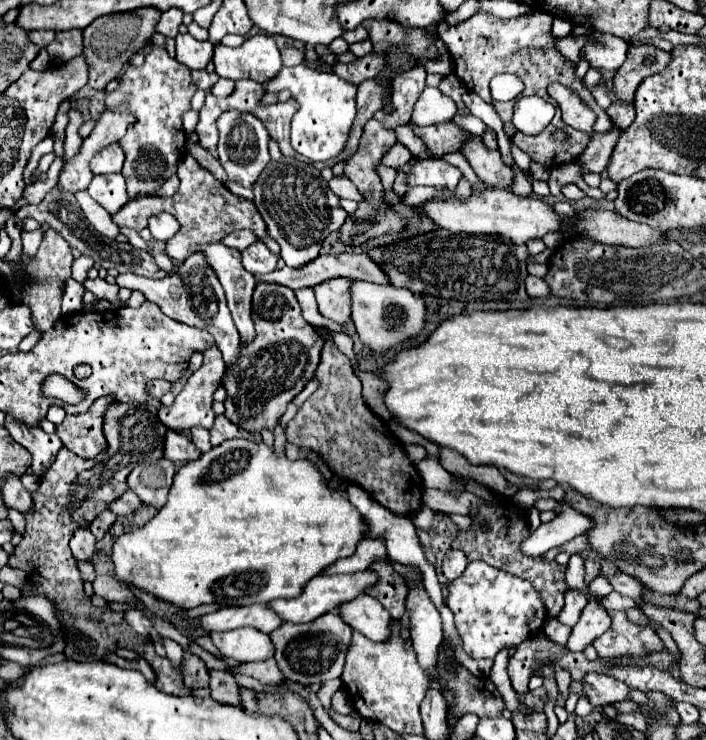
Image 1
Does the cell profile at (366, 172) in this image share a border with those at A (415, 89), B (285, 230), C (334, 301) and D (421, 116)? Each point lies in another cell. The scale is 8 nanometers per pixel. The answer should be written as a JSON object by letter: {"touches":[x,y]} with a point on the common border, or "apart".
{"A":{"touches":[382,125]},"B":{"touches":[343,222]},"C":"apart","D":"apart"}

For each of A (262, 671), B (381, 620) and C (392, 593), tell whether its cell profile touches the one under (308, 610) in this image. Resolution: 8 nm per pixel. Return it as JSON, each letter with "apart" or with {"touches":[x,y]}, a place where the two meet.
{"A":"apart","B":{"touches":[352,599]},"C":{"touches":[377,580]}}

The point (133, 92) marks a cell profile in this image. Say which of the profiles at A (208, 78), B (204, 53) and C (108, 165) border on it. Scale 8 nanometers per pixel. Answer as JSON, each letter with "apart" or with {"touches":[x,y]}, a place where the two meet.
{"A":{"touches":[193,80]},"B":{"touches":[183,64]},"C":{"touches":[124,155]}}

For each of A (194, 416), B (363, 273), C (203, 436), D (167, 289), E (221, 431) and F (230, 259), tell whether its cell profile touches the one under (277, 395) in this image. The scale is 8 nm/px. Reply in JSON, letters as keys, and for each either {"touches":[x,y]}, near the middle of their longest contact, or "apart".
{"A":{"touches":[223,376]},"B":{"touches":[278,284]},"C":"apart","D":{"touches":[237,358]},"E":{"touches":[229,420]},"F":{"touches":[251,317]}}

